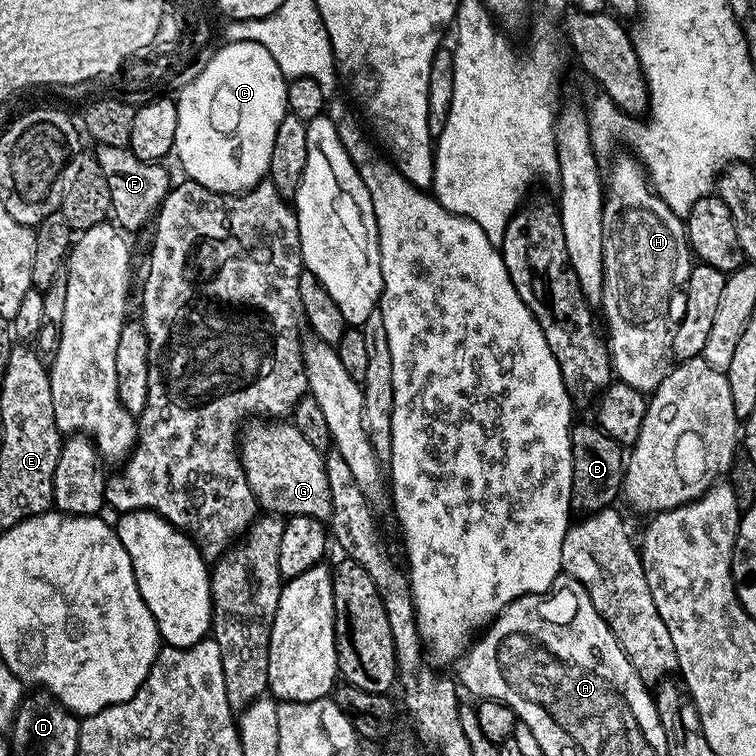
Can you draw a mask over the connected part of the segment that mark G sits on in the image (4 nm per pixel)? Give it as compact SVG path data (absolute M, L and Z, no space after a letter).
M256 418L243 425L238 436L240 465L250 482L257 505L265 513L281 518L309 516L325 522L332 519L330 482L326 474L325 453L310 446L291 422L269 422Z

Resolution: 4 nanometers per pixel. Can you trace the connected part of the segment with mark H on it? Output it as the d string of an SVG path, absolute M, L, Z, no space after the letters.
M625 154L620 156L612 164L612 173L606 176L606 195L604 198L604 209L602 210L602 258L604 259L604 294L601 300L602 309L604 308L604 316L602 318L608 322L606 324L606 343L609 352L612 353L612 370L615 379L622 384L634 386L634 390L651 394L656 391L656 387L662 382L662 378L666 378L666 374L670 371L670 363L673 359L672 355L672 333L674 331L674 312L672 316L672 303L677 303L678 297L683 289L688 286L688 279L694 267L693 257L690 255L688 247L688 233L686 224L681 217L674 214L674 210L670 210L670 206L666 206L666 202L662 202L662 198L658 198L652 190L652 185L648 183L648 177L639 160L631 155Z

